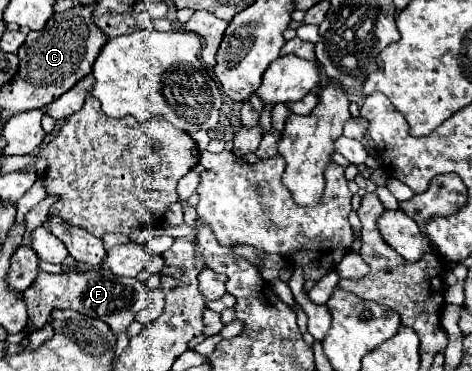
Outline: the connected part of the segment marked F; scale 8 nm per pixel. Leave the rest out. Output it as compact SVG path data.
M107 266L91 268L91 270L65 270L61 274L47 274L39 272L35 282L23 292L25 304L29 310L29 320L35 328L43 328L49 320L53 308L71 308L91 318L103 320L115 334L121 334L133 320L135 314L147 308L149 292L139 282L139 278L117 278L109 274Z

